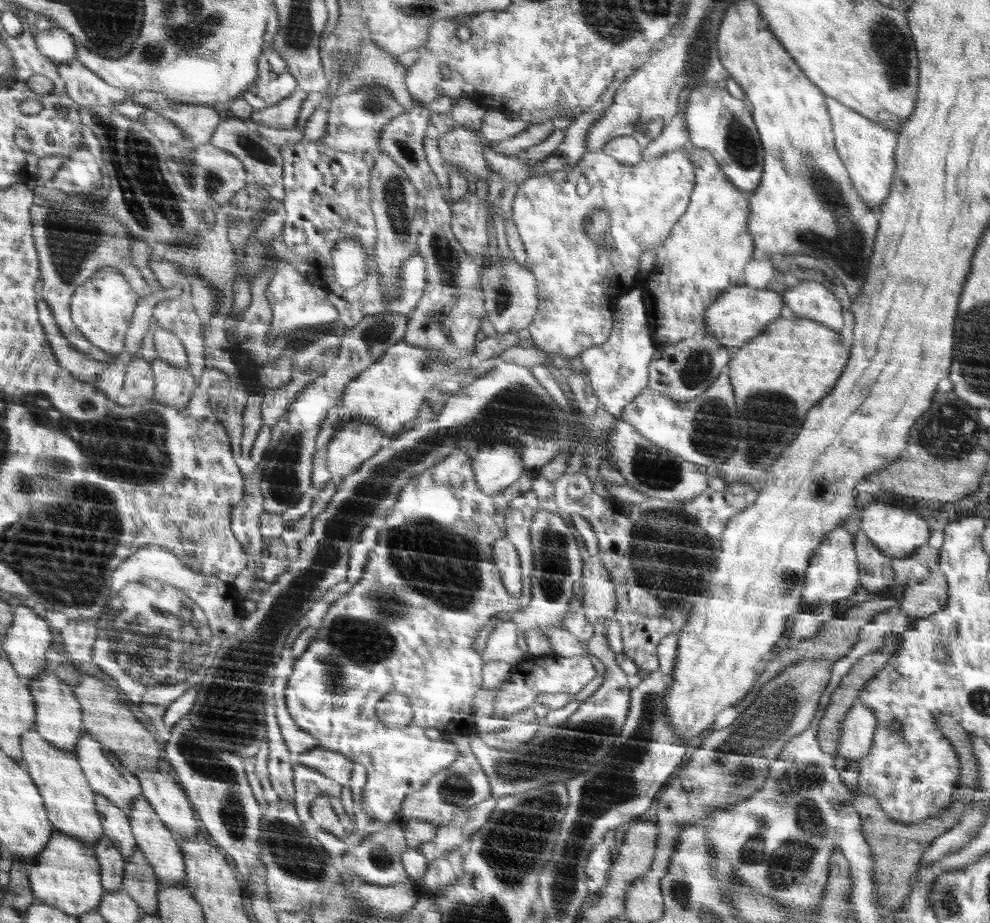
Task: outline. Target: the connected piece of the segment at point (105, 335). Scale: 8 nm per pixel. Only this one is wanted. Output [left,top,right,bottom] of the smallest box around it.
[71,267,139,356]

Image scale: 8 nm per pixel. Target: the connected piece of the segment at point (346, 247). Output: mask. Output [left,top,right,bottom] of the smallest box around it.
[331,238,367,289]

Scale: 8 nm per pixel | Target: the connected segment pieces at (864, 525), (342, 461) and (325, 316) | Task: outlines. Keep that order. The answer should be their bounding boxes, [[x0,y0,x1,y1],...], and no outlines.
[[861,504,930,559],[326,419,384,486],[265,261,338,334]]

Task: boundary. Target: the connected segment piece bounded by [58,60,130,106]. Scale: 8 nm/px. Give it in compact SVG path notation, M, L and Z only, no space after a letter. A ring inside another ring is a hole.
M78 60L60 63L58 74L65 82L71 99L82 106L88 106L91 101L102 106L117 106L130 96L127 90L108 84Z

